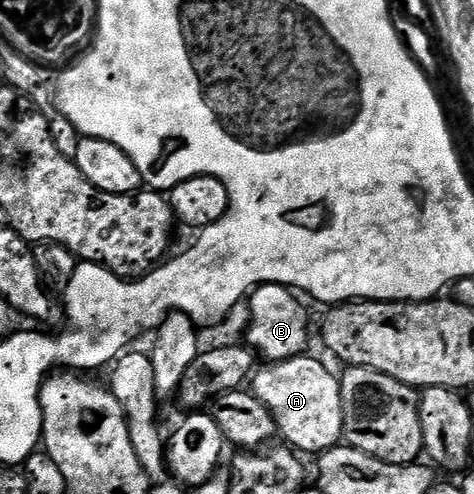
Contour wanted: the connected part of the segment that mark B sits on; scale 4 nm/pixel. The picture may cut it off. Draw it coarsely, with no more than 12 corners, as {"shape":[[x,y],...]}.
{"shape":[[279,283],[249,296],[246,342],[268,364],[308,350],[311,319]]}

